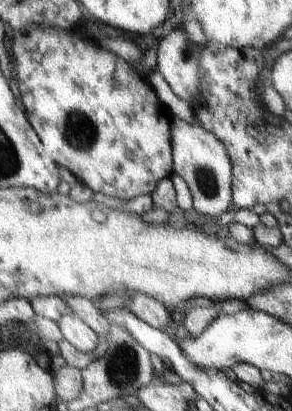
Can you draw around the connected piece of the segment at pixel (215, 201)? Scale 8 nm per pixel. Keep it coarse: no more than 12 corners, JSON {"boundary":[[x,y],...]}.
{"boundary":[[170,121],[172,171],[206,217],[228,211],[232,163],[202,125]]}

